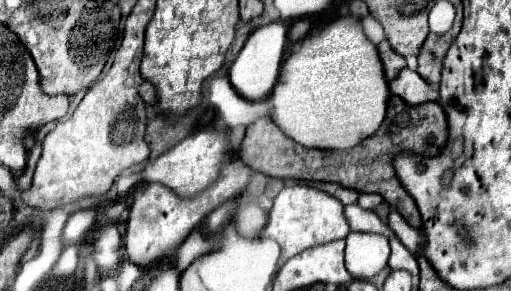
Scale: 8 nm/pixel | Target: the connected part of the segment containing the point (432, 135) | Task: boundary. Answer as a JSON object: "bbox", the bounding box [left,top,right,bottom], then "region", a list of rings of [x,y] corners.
{"bbox":[240,97,448,229],"region":[[[390,97],[388,113],[378,133],[368,137],[360,147],[348,151],[320,151],[308,149],[286,137],[270,117],[260,117],[246,129],[246,137],[240,145],[240,161],[250,169],[266,173],[280,179],[304,179],[304,181],[332,181],[360,193],[378,193],[394,207],[412,227],[422,229],[420,211],[412,195],[400,185],[394,171],[392,159],[400,153],[416,153],[422,157],[440,155],[442,147],[448,141],[448,123],[446,113],[438,103],[424,103],[418,107],[406,105],[400,97]]]}

